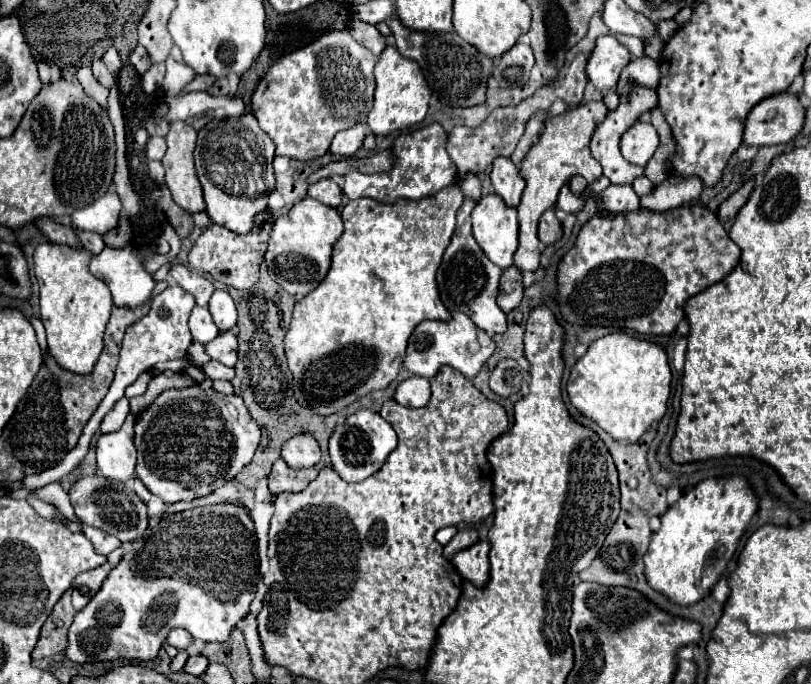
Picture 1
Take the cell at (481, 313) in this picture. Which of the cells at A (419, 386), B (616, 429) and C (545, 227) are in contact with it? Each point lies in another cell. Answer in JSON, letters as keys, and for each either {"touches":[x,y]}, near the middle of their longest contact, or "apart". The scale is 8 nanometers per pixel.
{"A":"apart","B":"apart","C":"apart"}

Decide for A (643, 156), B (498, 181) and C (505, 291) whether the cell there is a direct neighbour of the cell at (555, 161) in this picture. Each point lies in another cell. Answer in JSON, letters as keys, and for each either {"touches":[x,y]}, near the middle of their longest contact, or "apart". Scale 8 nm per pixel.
{"A":"apart","B":{"touches":[524,187]},"C":{"touches":[518,268]}}

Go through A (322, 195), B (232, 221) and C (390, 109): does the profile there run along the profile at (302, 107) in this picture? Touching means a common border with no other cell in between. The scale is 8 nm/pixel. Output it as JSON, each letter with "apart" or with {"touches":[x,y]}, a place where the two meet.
{"A":"apart","B":{"touches":[263,130]},"C":{"touches":[374,90]}}

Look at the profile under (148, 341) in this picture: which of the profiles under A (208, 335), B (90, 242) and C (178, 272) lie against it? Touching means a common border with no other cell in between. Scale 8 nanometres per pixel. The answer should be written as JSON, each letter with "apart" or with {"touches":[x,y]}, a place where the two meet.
{"A":{"touches":[188,325]},"B":"apart","C":{"touches":[186,291]}}

